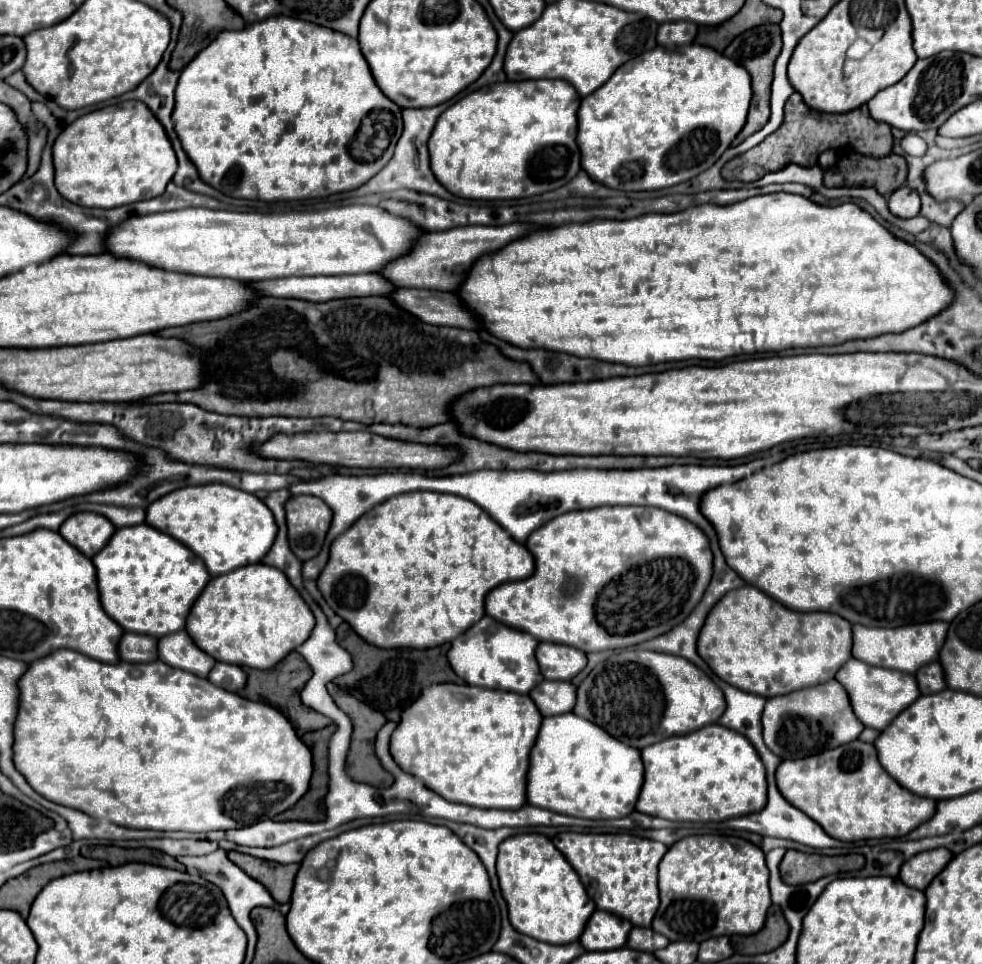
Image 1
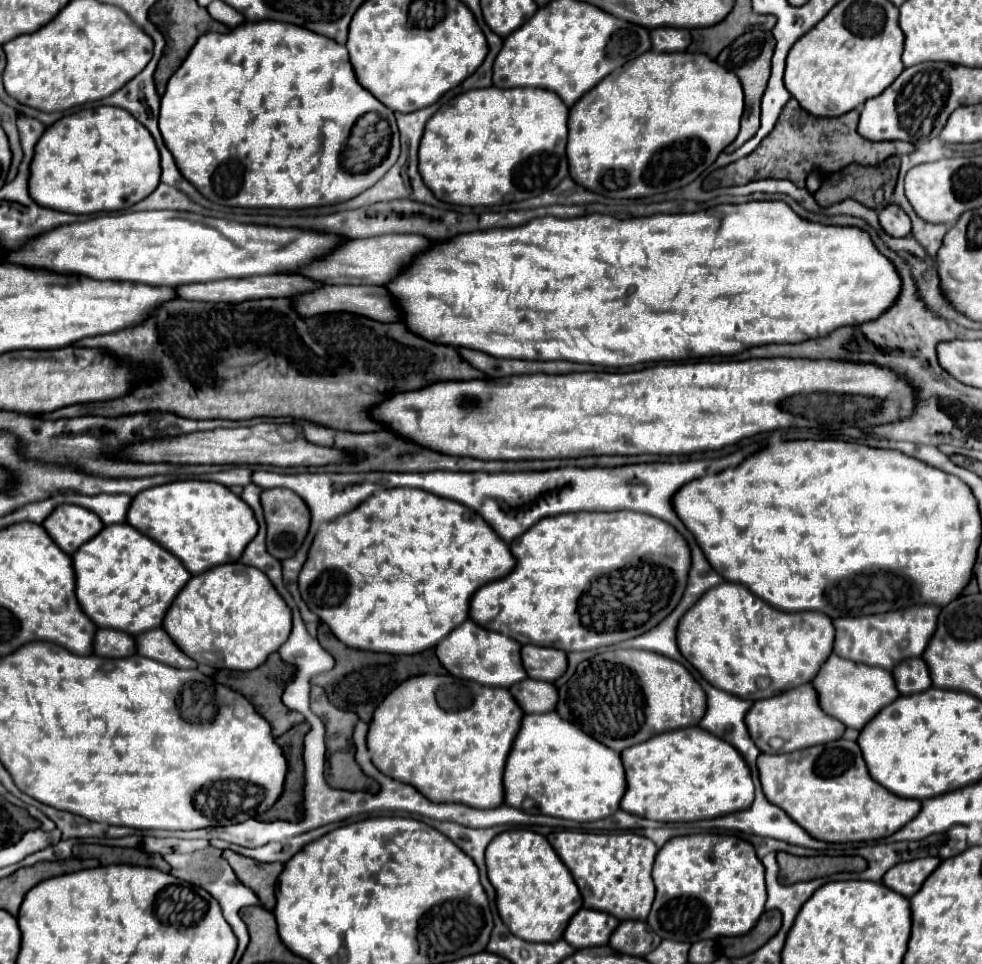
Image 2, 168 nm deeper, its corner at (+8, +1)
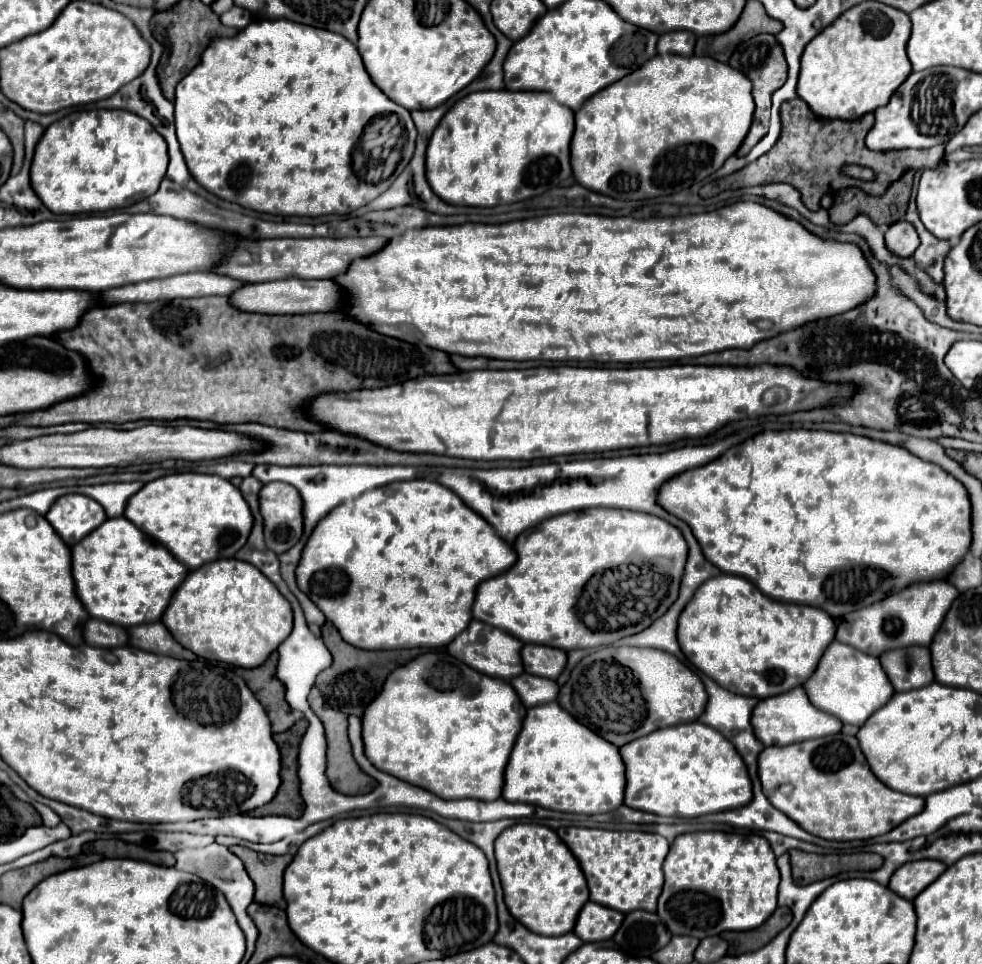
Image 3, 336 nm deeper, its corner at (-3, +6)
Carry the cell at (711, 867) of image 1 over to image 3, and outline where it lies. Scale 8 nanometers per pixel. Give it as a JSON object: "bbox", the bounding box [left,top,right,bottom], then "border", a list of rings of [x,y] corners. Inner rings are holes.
{"bbox":[657,833,779,939],"border":[[[683,833],[671,843],[663,875],[665,887],[657,915],[673,935],[705,939],[723,931],[757,929],[777,907],[779,869],[775,855],[767,839],[755,833]]]}

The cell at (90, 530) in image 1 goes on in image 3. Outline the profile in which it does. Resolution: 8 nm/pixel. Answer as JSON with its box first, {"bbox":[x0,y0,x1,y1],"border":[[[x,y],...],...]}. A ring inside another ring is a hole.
{"bbox":[45,493,107,547],"border":[[[77,493],[59,497],[45,517],[69,547],[107,521],[103,507],[95,499]]]}

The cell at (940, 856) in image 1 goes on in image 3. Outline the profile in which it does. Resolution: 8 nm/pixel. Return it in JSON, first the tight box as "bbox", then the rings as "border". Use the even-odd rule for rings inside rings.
{"bbox":[889,859,947,901],"border":[[[921,859],[905,863],[893,873],[889,889],[913,901],[925,887],[929,887],[945,871],[945,867],[947,865],[937,859]]]}

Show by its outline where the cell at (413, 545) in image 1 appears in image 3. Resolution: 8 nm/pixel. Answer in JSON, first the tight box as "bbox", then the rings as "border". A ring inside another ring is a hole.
{"bbox":[297,479,517,649],"border":[[[413,479],[413,481],[395,481],[389,483],[387,487],[377,487],[373,491],[367,491],[359,499],[355,499],[353,507],[349,509],[349,503],[345,507],[337,507],[337,511],[331,511],[329,517],[321,519],[321,523],[313,529],[313,535],[309,537],[305,545],[305,555],[301,555],[301,563],[297,567],[297,585],[301,587],[303,593],[309,595],[309,599],[325,613],[325,617],[339,629],[341,637],[359,649],[413,649],[413,647],[423,647],[423,649],[439,649],[449,645],[473,619],[471,615],[471,605],[475,599],[475,589],[481,581],[491,579],[493,575],[499,575],[513,567],[517,561],[515,549],[473,509],[469,509],[453,491],[447,487],[441,487],[435,481],[429,479]]]}

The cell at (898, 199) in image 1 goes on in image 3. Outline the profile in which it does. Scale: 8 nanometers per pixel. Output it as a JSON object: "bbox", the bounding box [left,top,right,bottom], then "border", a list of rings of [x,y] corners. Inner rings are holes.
{"bbox":[885,221,919,257],"border":[[[909,221],[891,223],[885,231],[885,241],[887,241],[887,247],[899,257],[909,257],[919,247],[919,235]]]}

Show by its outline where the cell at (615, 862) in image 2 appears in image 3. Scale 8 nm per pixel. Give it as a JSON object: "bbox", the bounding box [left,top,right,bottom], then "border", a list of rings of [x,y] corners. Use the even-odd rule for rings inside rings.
{"bbox":[559,827,669,914],"border":[[[561,827],[559,837],[577,857],[589,883],[591,901],[627,914],[641,909],[654,912],[663,889],[663,861],[669,843],[657,833],[643,831],[612,831],[583,827]]]}

